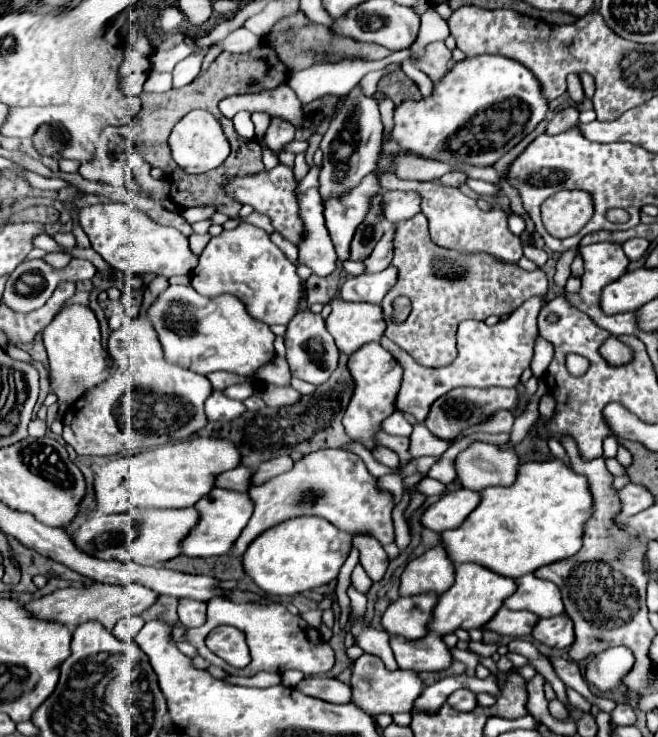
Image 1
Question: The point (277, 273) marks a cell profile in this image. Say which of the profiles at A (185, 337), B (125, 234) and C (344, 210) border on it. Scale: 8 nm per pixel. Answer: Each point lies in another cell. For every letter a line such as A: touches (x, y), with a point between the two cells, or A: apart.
A: touches (234, 297)
B: touches (195, 267)
C: apart

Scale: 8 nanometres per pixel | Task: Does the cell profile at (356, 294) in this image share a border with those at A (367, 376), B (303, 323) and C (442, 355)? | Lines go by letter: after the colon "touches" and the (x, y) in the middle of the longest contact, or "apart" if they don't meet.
A: apart
B: apart
C: touches (393, 285)

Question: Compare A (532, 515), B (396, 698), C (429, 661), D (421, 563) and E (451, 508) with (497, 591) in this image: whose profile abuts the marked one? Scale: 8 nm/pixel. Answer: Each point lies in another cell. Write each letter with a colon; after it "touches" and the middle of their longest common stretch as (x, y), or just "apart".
A: touches (486, 569)
B: apart
C: touches (434, 635)
D: touches (451, 583)
E: apart

